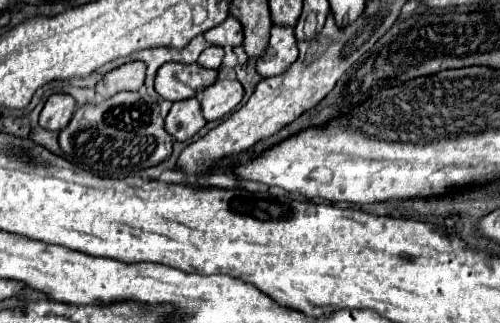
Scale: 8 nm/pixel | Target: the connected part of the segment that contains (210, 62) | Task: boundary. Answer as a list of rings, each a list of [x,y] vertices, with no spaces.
[[[212,45],[206,51],[202,51],[202,55],[198,59],[198,65],[206,67],[206,69],[218,69],[222,65],[222,57],[224,57],[224,49]]]

